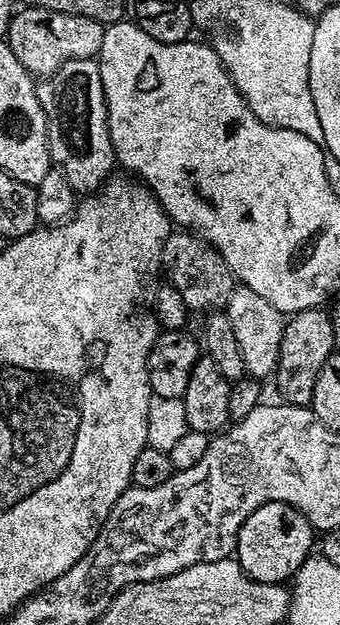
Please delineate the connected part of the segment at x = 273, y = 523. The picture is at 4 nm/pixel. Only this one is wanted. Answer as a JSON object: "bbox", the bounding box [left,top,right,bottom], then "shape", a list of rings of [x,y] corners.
{"bbox":[234,502,314,584],"shape":[[[267,502],[242,524],[236,537],[234,557],[244,573],[249,574],[255,582],[284,584],[313,553],[312,534],[314,528],[302,512],[285,502]]]}

